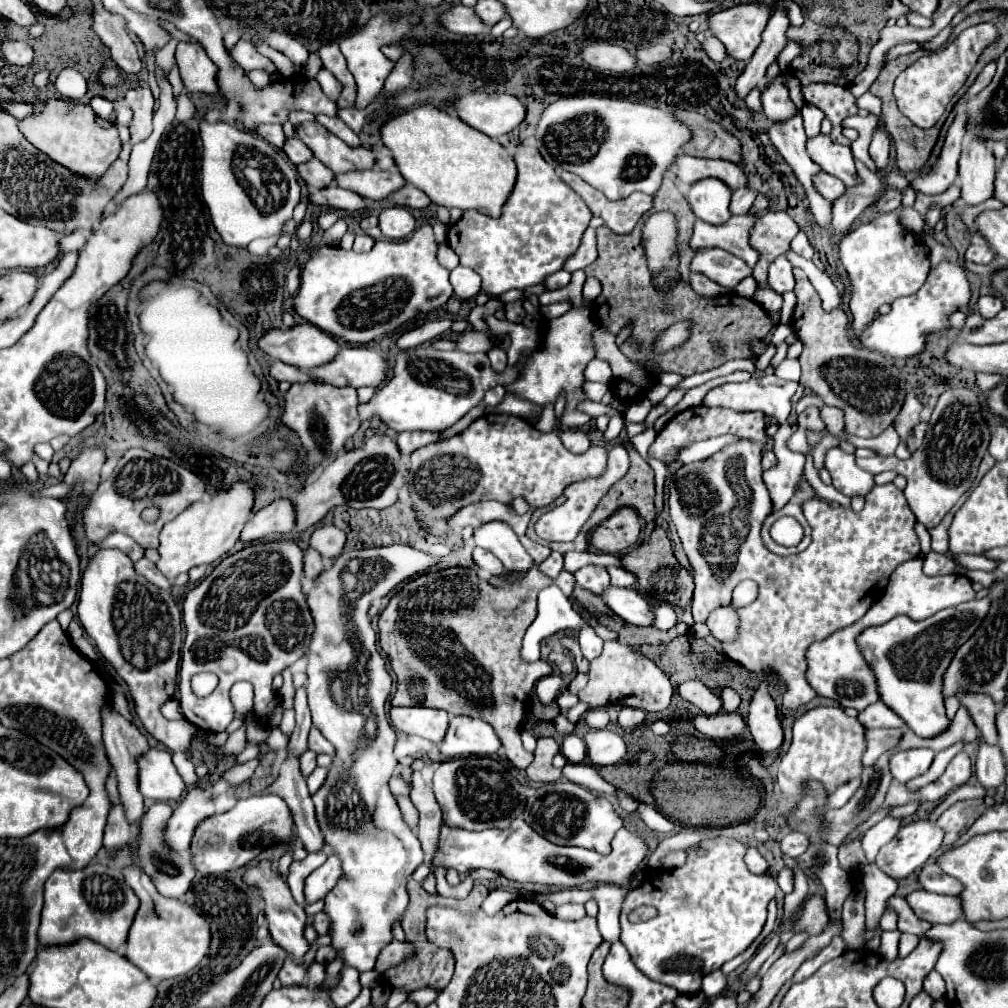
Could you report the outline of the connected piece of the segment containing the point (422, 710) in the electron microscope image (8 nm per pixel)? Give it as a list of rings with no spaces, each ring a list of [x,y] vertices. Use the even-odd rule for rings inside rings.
[[[392,707],[390,719],[396,731],[424,737],[432,743],[440,743],[446,735],[450,715],[444,709],[428,707]]]

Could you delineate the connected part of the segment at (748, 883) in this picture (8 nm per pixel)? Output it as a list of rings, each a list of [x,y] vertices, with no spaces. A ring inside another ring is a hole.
[[[712,837],[712,839],[704,839],[700,847],[704,847],[706,851],[704,855],[698,855],[696,851],[688,851],[686,865],[644,879],[642,885],[626,897],[620,915],[622,943],[626,945],[634,965],[648,979],[676,987],[684,995],[696,995],[702,987],[702,979],[708,973],[720,969],[728,959],[734,959],[736,955],[740,955],[740,951],[746,951],[750,947],[750,943],[760,935],[766,923],[766,907],[778,889],[776,879],[772,875],[754,875],[748,871],[744,863],[744,853],[748,847],[744,843],[728,837]],[[640,905],[656,907],[658,909],[656,919],[646,923],[630,923],[628,913]]]

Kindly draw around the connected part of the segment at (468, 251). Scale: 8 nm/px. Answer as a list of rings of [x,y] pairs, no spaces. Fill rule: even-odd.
[[[520,145],[516,153],[518,181],[504,205],[502,217],[492,219],[478,211],[466,211],[464,217],[450,227],[448,245],[460,257],[460,265],[474,269],[482,277],[482,291],[500,297],[510,289],[524,289],[542,283],[550,273],[562,269],[586,231],[592,213],[588,205],[566,187],[556,171],[542,159],[538,149]],[[470,221],[470,241],[468,241]]]

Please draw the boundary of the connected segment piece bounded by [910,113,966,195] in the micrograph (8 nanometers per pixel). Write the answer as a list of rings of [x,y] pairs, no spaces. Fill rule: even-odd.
[[[958,113],[954,123],[950,125],[950,133],[946,133],[942,151],[940,151],[936,163],[932,165],[930,173],[916,177],[910,183],[910,189],[924,193],[924,195],[940,195],[956,181],[958,159],[960,159],[960,151],[962,151],[962,137],[966,133],[964,125],[966,125],[966,115]]]

